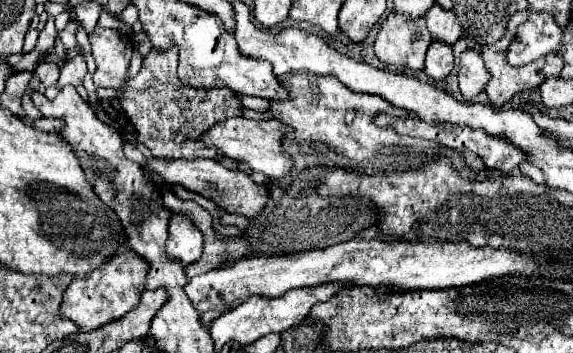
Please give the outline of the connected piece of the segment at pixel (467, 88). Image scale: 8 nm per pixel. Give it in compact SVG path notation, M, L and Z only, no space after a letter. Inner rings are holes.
M467 48L461 52L457 76L459 76L459 90L465 100L473 100L489 82L489 72L485 70L483 58L475 48Z

